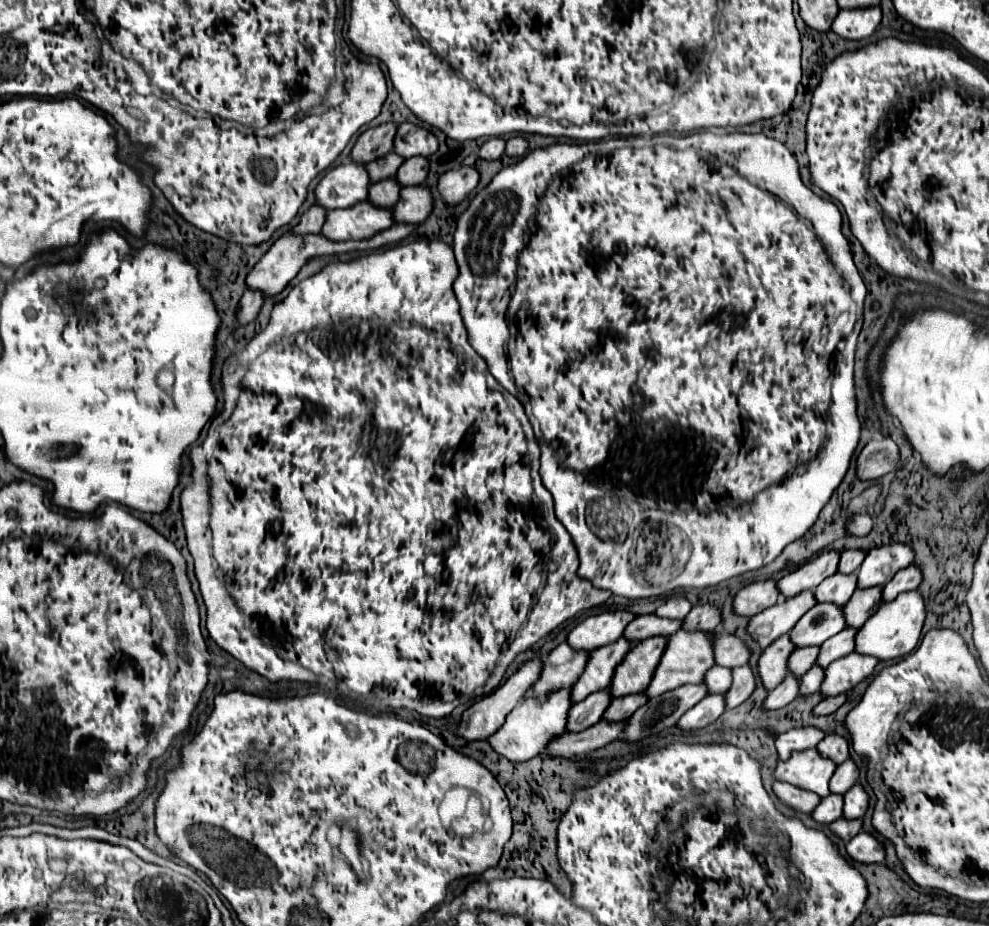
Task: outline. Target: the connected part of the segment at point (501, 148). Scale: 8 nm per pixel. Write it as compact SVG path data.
M489 138L479 150L479 158L497 160L503 156L503 152L505 152L505 138Z

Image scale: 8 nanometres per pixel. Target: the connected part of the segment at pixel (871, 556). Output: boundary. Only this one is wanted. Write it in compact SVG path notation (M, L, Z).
M903 542L871 548L857 572L859 588L885 586L889 580L893 580L895 572L911 566L913 558L913 548Z

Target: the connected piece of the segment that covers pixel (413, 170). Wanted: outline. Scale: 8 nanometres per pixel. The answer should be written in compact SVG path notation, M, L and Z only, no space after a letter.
M413 156L401 164L395 178L399 180L401 186L411 186L411 184L423 184L427 180L427 174L429 174L429 158Z

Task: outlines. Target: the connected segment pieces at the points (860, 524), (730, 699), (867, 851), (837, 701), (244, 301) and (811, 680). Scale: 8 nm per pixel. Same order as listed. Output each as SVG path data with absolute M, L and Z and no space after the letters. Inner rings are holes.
M867 512L851 516L847 522L847 532L853 536L867 536L871 528L873 528L873 518Z
M751 666L735 668L733 670L733 686L725 694L727 696L727 708L735 708L735 706L743 704L753 694L755 686L757 686L757 678L755 678L755 672L751 670Z
M859 832L849 844L847 844L847 854L857 860L857 862L865 862L865 864L873 864L873 862L885 862L885 848L883 842L869 834L869 832Z
M839 694L839 696L827 696L821 704L817 704L817 708L813 710L817 716L827 716L827 714L833 714L841 704L845 704L847 696L845 694Z
M247 290L243 294L243 298L241 298L241 304L239 304L239 314L237 314L239 324L247 324L247 322L255 320L259 310L261 310L261 306L263 306L263 300L265 300L265 296L261 296L259 290L257 292L255 290Z
M813 666L805 676L801 676L801 694L813 694L821 688L825 678L825 670L821 666Z

